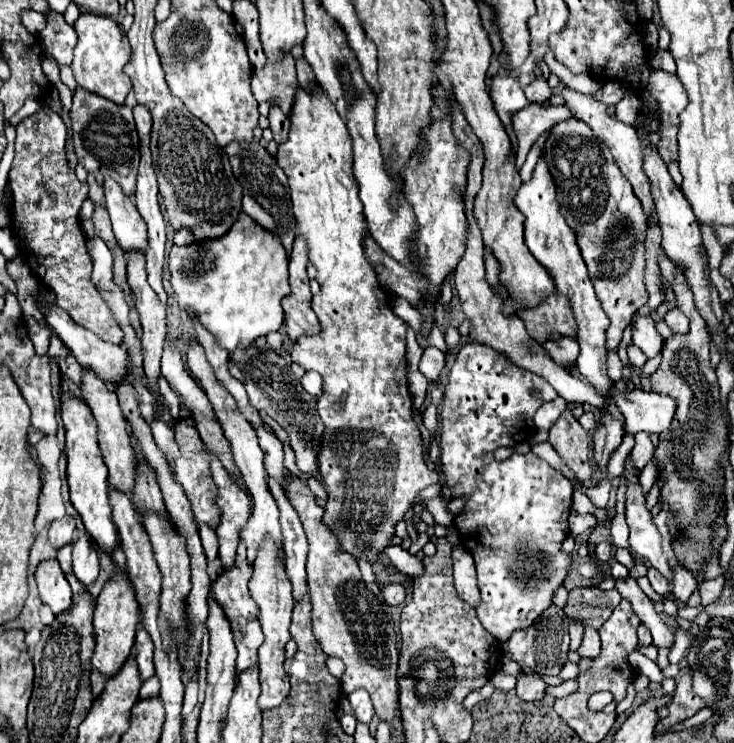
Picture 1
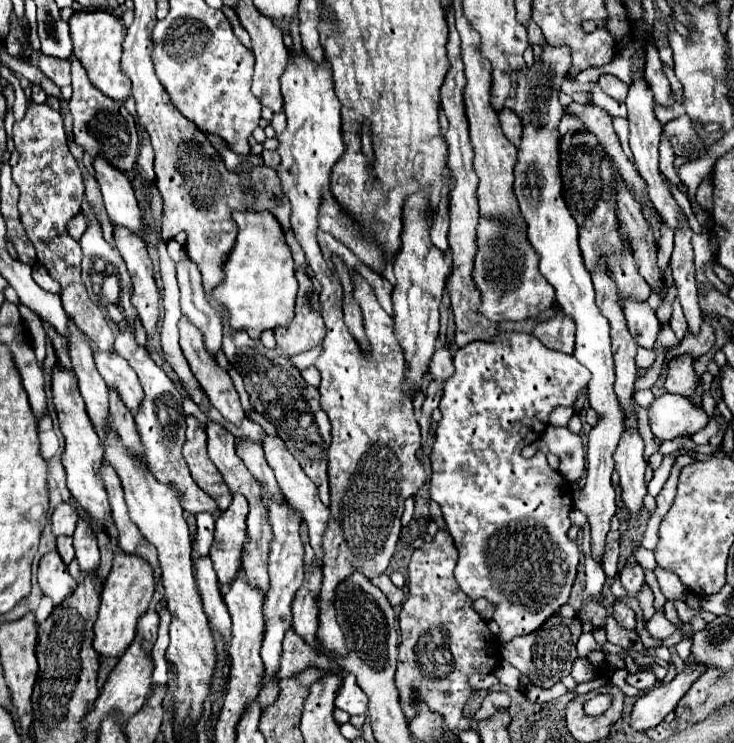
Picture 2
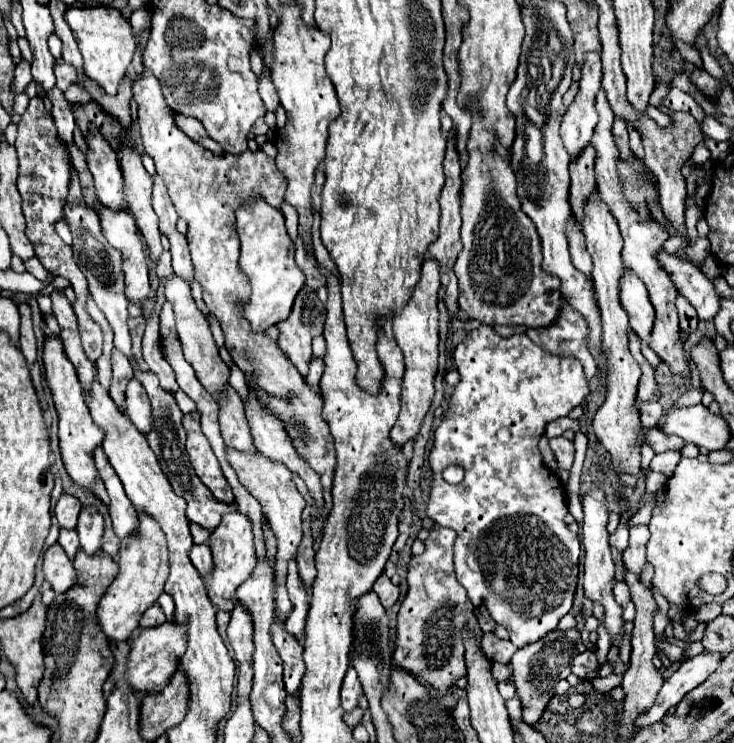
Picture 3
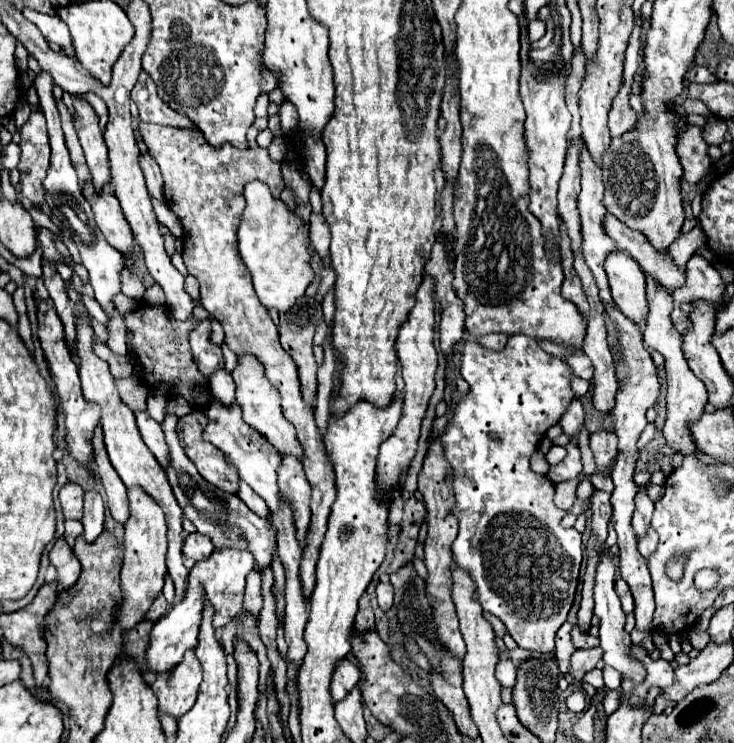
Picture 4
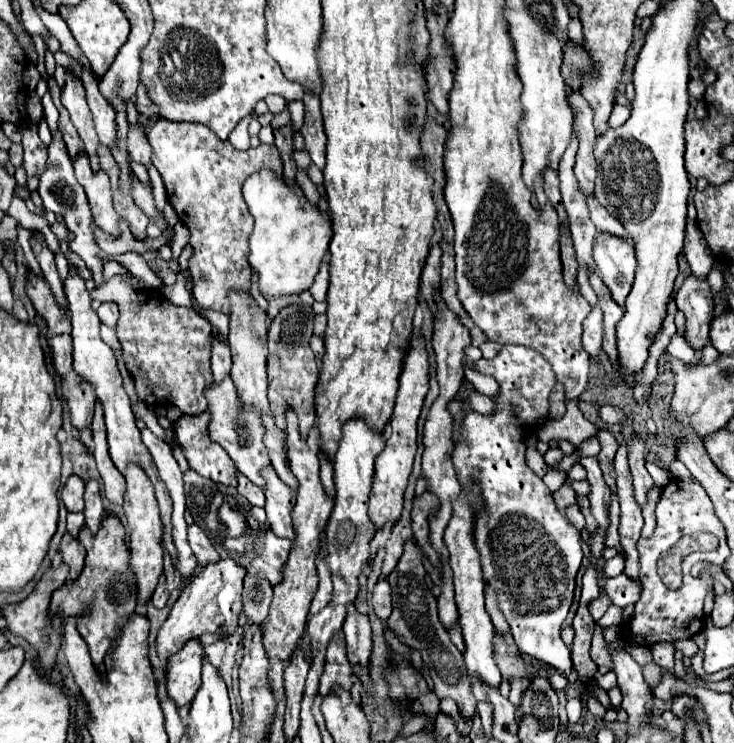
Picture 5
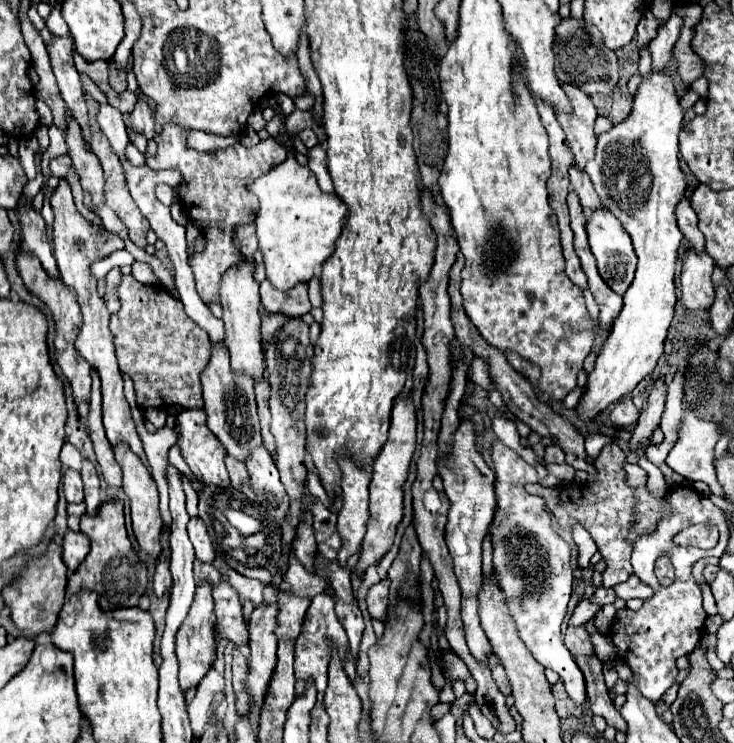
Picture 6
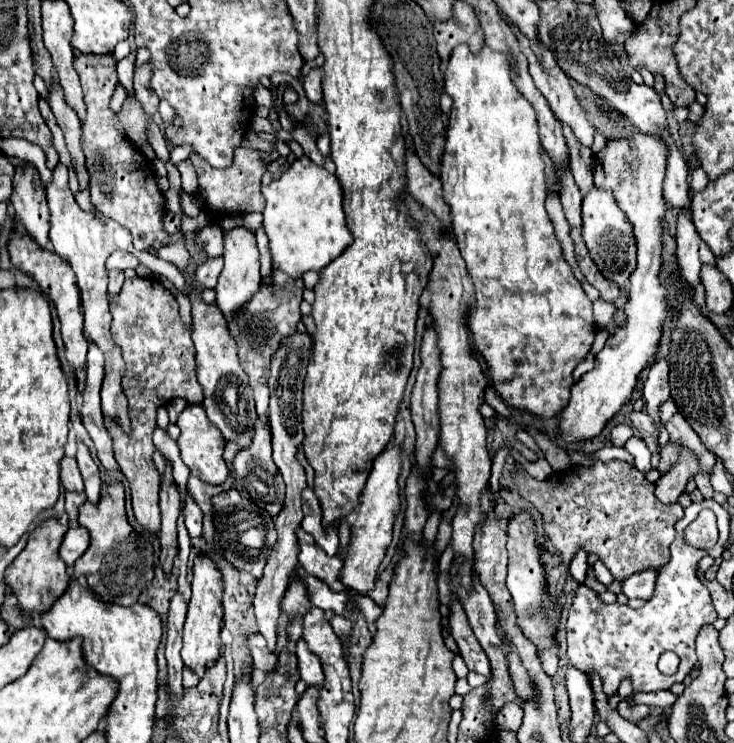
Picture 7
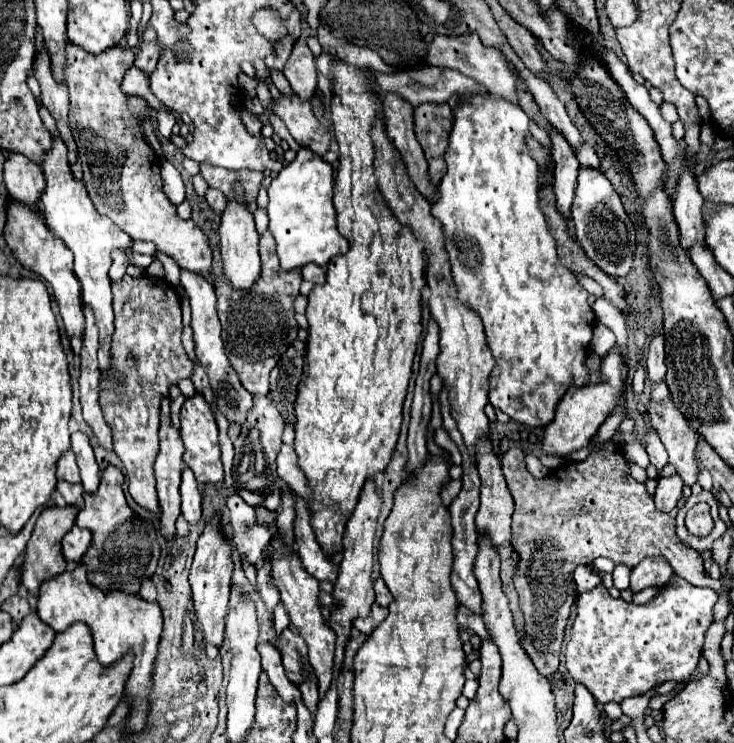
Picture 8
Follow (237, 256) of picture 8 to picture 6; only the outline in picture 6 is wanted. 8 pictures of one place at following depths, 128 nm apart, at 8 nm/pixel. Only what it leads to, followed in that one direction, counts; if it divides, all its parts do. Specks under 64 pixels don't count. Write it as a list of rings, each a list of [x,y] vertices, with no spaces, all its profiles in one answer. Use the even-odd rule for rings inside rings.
[[[242,258],[238,264],[228,268],[220,280],[220,306],[222,306],[222,322],[224,322],[224,342],[230,352],[232,368],[244,370],[252,378],[260,378],[264,372],[264,356],[260,342],[260,294],[258,282],[254,280],[254,260]]]

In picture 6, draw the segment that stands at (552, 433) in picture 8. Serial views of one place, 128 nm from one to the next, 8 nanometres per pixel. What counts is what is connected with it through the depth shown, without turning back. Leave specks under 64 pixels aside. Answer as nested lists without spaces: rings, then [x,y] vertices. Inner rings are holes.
[[[652,72],[650,78],[642,80],[638,88],[632,114],[622,124],[616,124],[610,132],[598,136],[596,158],[592,158],[586,164],[586,172],[590,174],[594,190],[598,192],[602,204],[610,206],[612,214],[622,222],[622,226],[630,234],[638,256],[638,268],[636,268],[634,282],[624,294],[622,312],[612,324],[610,336],[596,358],[594,370],[588,374],[586,392],[580,396],[580,402],[576,406],[576,414],[582,422],[592,422],[610,404],[630,394],[638,386],[638,382],[654,370],[658,358],[664,352],[664,338],[668,334],[668,326],[672,322],[674,304],[676,304],[674,266],[678,258],[678,246],[682,242],[682,232],[676,224],[676,214],[674,214],[678,200],[684,196],[682,192],[686,190],[686,180],[678,164],[678,134],[682,130],[682,118],[684,118],[684,110],[676,96],[674,82],[664,72]]]

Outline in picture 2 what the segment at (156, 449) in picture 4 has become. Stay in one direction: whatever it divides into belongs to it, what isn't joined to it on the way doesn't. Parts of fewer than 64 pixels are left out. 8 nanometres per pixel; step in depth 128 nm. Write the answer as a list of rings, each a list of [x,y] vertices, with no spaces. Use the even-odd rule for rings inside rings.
[[[90,342],[90,346],[94,352],[96,366],[98,366],[102,378],[106,380],[106,384],[116,388],[118,394],[122,396],[124,404],[128,406],[128,410],[136,414],[138,404],[142,404],[142,386],[138,382],[136,372],[132,372],[130,366],[126,364],[126,360],[122,356],[118,356],[114,350],[100,352],[92,342]]]

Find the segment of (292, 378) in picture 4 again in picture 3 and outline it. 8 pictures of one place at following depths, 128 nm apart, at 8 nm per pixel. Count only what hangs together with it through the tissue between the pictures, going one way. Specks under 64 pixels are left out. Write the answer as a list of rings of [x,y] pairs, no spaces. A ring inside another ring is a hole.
[[[144,70],[142,78],[134,80],[134,100],[138,102],[138,124],[142,134],[144,150],[154,158],[156,172],[164,178],[172,204],[184,220],[188,220],[188,248],[194,264],[194,278],[202,284],[204,302],[214,312],[222,324],[226,338],[226,348],[234,364],[246,374],[246,382],[260,398],[260,402],[284,422],[292,444],[298,454],[308,460],[312,470],[322,476],[324,486],[324,506],[322,516],[318,508],[312,508],[312,538],[318,540],[324,520],[332,508],[332,476],[334,476],[334,444],[326,422],[322,420],[322,398],[310,390],[300,372],[290,364],[288,356],[272,342],[264,332],[254,332],[250,322],[242,316],[238,304],[250,300],[250,284],[238,270],[240,240],[236,234],[234,210],[250,200],[252,194],[261,194],[274,208],[280,209],[286,192],[286,178],[276,168],[274,160],[268,158],[262,150],[252,152],[249,149],[240,155],[215,155],[190,140],[172,120],[172,110],[166,106],[160,82]]]

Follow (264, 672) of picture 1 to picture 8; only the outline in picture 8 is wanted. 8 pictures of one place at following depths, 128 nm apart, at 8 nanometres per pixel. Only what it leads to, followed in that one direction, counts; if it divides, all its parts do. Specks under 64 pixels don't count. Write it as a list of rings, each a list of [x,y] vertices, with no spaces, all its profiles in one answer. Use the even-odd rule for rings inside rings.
[[[180,270],[180,284],[182,284],[182,288],[186,290],[186,294],[190,298],[196,356],[200,360],[200,366],[208,372],[210,386],[212,386],[212,390],[216,394],[216,404],[218,404],[220,412],[228,418],[228,422],[244,424],[246,414],[252,408],[252,394],[246,392],[246,388],[240,384],[234,368],[230,366],[230,362],[226,358],[226,350],[224,350],[224,344],[222,344],[222,338],[220,338],[220,320],[218,320],[218,312],[216,312],[214,286],[212,286],[212,282],[204,280],[202,276],[192,274],[188,270]]]

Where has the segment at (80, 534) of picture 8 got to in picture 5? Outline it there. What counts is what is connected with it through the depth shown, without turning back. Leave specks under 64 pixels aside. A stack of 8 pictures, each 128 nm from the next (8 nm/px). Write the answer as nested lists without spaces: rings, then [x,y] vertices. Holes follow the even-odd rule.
[[[66,532],[62,538],[62,544],[60,544],[60,552],[62,552],[64,564],[70,566],[70,578],[72,580],[78,578],[84,568],[84,556],[86,556],[86,550],[82,548],[82,544]]]

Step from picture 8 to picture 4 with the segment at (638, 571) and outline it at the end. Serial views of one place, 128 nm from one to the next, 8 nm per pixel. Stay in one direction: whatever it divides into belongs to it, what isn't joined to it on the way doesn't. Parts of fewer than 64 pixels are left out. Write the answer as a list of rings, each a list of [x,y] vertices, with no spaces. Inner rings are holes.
[[[618,578],[614,588],[616,588],[618,598],[620,598],[620,602],[622,602],[622,610],[624,610],[626,614],[628,614],[628,612],[632,612],[632,610],[634,610],[634,598],[632,598],[632,594],[630,594],[628,584],[626,584],[622,578]]]

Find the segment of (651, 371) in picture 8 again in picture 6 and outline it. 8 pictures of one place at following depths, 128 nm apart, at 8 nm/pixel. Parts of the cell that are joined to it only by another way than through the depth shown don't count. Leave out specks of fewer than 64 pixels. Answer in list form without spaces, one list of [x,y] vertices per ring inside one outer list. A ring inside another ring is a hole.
[[[658,378],[658,380],[654,380],[654,384],[650,388],[646,408],[642,410],[640,420],[638,420],[636,428],[632,430],[632,440],[630,440],[632,448],[640,448],[640,446],[648,444],[654,430],[660,426],[664,404],[666,404],[666,382],[664,382],[664,378]]]

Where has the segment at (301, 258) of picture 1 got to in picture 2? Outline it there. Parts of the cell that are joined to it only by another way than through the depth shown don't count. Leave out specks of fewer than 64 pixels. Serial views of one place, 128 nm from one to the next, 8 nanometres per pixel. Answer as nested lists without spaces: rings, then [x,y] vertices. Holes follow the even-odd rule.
[[[298,270],[296,280],[300,284],[296,298],[296,316],[286,328],[274,330],[276,344],[288,358],[306,352],[324,340],[324,320],[320,316],[318,292],[304,272]]]

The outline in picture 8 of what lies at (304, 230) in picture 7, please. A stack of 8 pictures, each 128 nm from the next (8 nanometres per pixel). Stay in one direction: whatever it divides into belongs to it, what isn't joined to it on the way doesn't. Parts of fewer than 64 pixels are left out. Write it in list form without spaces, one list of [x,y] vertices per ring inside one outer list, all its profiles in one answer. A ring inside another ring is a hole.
[[[300,148],[296,158],[280,170],[268,188],[270,232],[278,244],[278,258],[284,270],[302,268],[308,262],[326,266],[332,256],[348,252],[348,240],[336,228],[336,210],[332,204],[332,166],[310,148]]]

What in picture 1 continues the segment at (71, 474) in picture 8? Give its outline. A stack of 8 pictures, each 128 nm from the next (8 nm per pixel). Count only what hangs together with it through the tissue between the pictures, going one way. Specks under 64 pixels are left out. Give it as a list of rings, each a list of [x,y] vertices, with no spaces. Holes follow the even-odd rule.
[[[64,516],[60,520],[54,520],[52,526],[50,526],[50,544],[54,548],[60,548],[64,544],[70,544],[72,542],[72,534],[74,534],[74,528],[76,528],[76,518],[74,516]]]

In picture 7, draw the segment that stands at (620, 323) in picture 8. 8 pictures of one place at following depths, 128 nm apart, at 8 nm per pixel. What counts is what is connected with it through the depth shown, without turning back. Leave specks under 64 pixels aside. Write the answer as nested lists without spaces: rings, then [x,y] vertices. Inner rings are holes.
[[[596,300],[594,302],[594,320],[596,320],[598,326],[606,326],[612,320],[614,312],[616,312],[616,304],[606,302],[606,300]]]

